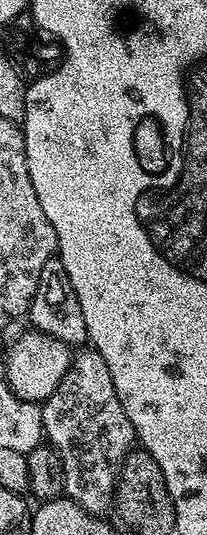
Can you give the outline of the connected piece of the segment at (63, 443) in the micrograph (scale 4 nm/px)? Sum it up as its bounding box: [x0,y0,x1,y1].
[40,347,135,514]

